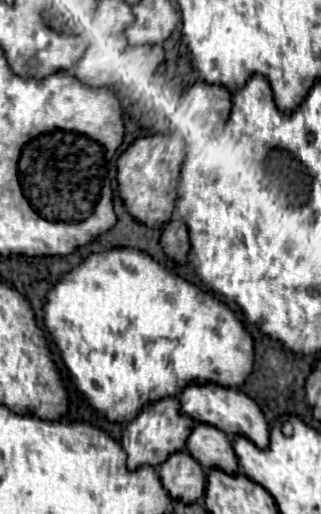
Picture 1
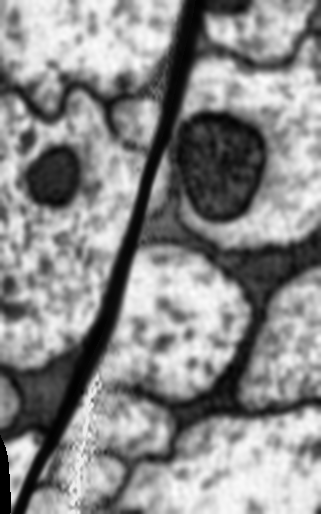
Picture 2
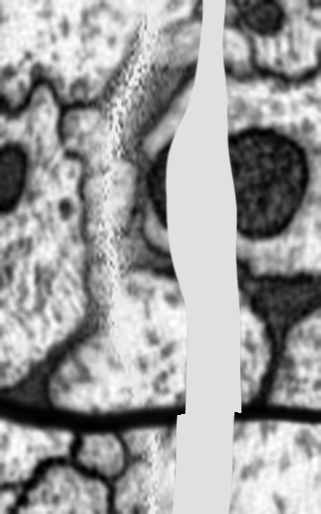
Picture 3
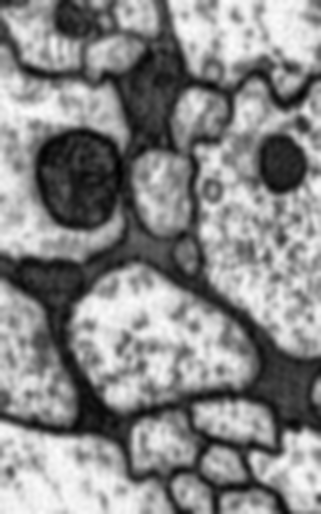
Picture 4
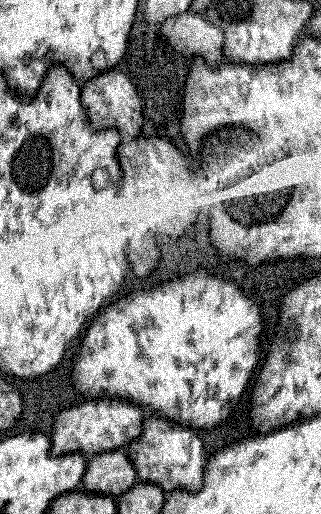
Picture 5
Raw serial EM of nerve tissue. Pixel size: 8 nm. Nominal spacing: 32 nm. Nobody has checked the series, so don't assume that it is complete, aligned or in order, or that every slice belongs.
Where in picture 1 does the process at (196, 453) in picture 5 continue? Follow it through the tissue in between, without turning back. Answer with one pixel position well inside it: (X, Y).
(155, 433)

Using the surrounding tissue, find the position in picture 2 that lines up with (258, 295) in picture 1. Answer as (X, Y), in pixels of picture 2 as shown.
(73, 315)

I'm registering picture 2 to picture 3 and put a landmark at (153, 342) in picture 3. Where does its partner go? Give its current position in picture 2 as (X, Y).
(162, 306)

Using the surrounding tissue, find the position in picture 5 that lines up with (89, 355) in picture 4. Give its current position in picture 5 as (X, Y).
(244, 361)

